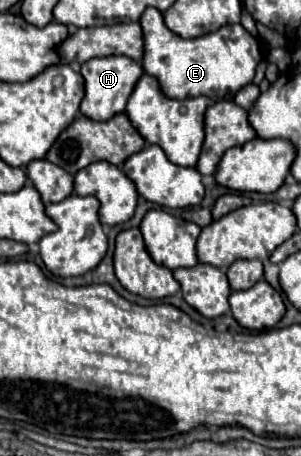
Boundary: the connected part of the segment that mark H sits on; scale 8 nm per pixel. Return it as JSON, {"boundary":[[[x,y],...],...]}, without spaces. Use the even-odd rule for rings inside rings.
{"boundary":[[[106,56],[106,58],[92,58],[82,64],[80,74],[86,80],[86,96],[80,104],[80,112],[94,120],[106,120],[114,114],[124,112],[126,102],[138,82],[138,78],[144,74],[142,66],[126,56]]]}

